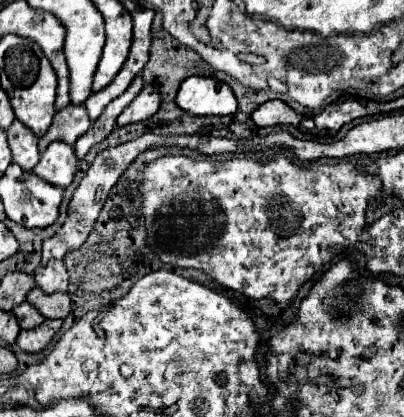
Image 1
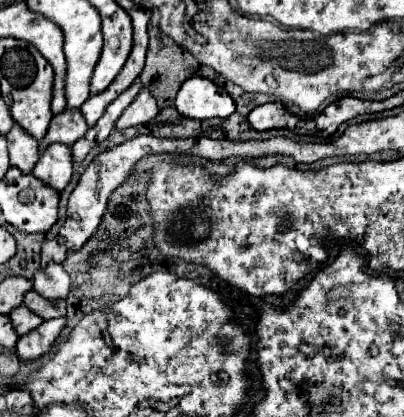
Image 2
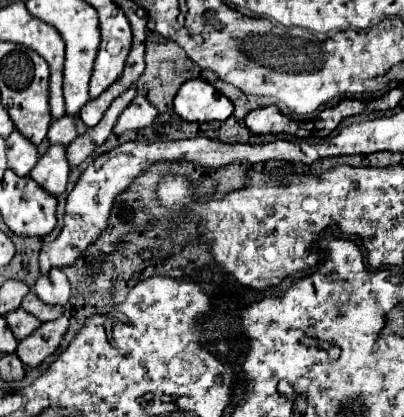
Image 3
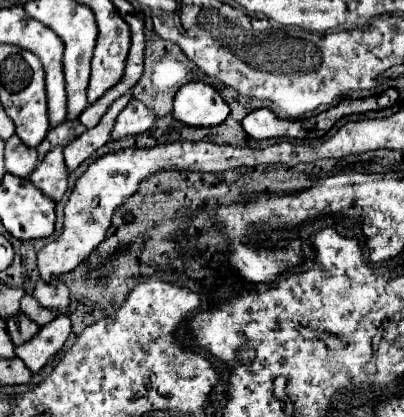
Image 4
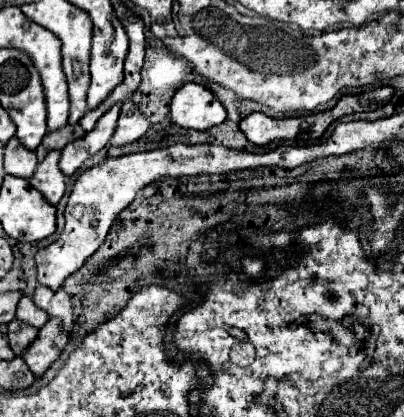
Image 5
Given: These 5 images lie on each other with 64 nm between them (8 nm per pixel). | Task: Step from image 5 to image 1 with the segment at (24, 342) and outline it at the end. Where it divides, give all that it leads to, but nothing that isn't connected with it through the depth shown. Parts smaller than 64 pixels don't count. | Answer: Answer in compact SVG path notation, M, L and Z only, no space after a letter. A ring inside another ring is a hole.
M28 302L18 304L16 308L12 308L12 312L18 316L22 330L36 328L36 326L40 326L40 324L46 320L46 318L40 316L40 312L36 312L36 308L32 308L32 304L28 304Z

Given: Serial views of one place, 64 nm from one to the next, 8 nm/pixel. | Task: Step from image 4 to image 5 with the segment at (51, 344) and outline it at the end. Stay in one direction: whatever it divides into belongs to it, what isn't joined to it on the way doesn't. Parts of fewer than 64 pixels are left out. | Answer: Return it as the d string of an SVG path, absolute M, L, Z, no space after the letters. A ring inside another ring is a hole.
M48 320L36 340L24 350L24 362L32 370L34 376L42 376L50 364L60 356L64 346L68 344L70 332L60 324L60 320Z

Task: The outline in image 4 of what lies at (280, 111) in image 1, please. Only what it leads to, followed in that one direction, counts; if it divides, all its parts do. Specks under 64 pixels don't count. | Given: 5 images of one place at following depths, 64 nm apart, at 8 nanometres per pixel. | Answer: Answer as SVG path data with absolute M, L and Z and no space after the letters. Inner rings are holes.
M268 108L250 112L242 120L242 126L248 132L248 136L254 138L254 140L282 138L282 136L286 136L286 138L298 138L300 130L302 130L300 120L282 120L272 110L268 110Z

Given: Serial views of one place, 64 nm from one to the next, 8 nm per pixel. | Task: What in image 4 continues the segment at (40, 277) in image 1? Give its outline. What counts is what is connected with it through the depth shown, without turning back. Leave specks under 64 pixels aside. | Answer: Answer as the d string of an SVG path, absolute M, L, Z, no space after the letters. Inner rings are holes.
M42 280L36 282L34 298L50 310L58 310L60 314L68 312L70 296L68 296L68 286L62 280L52 280L52 284L44 284Z

